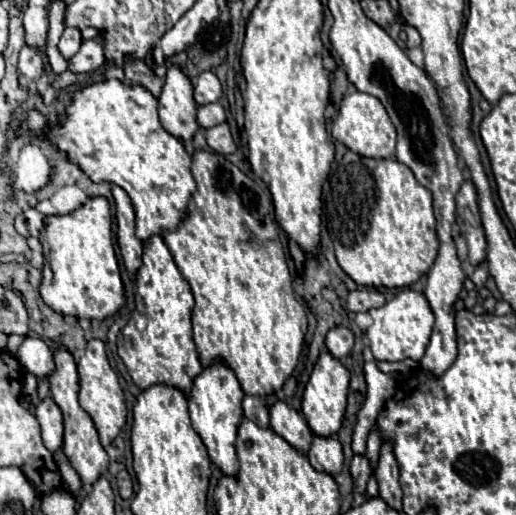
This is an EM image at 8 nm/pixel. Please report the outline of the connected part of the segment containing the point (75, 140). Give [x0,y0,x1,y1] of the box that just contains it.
[16,78,196,240]

